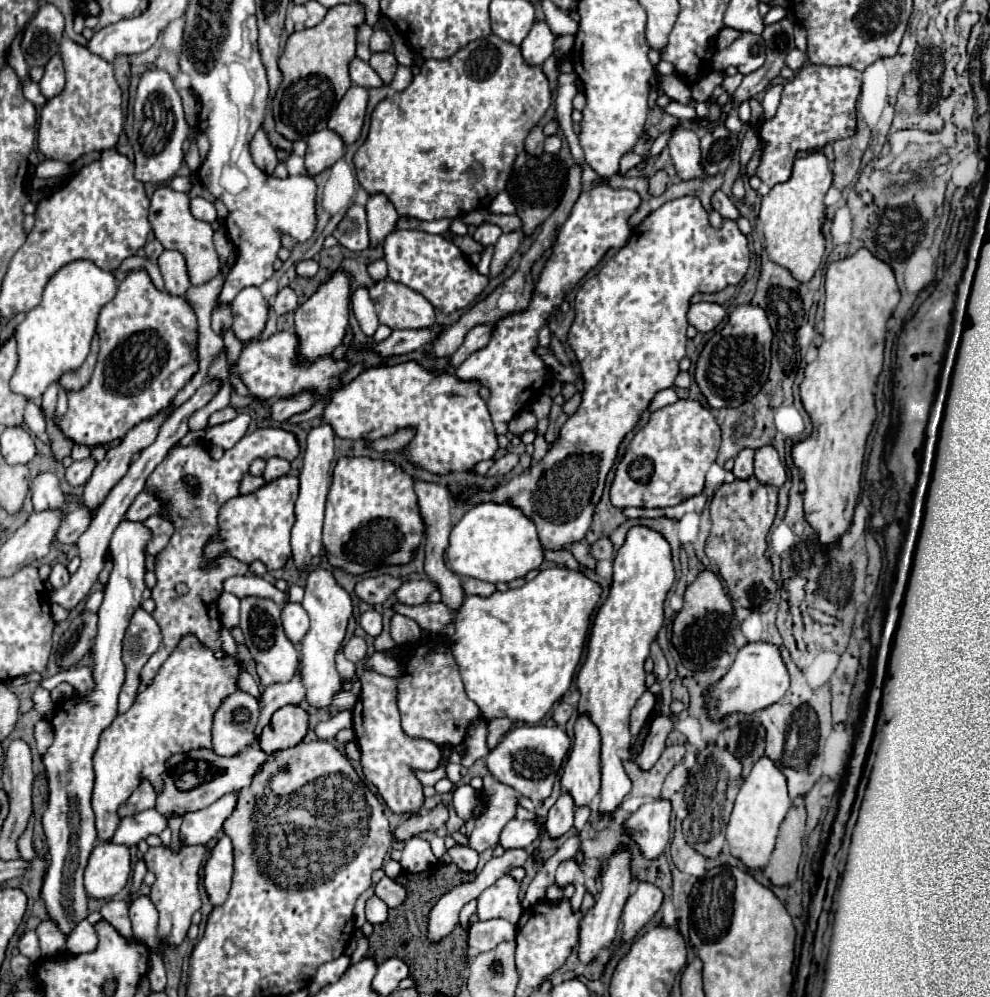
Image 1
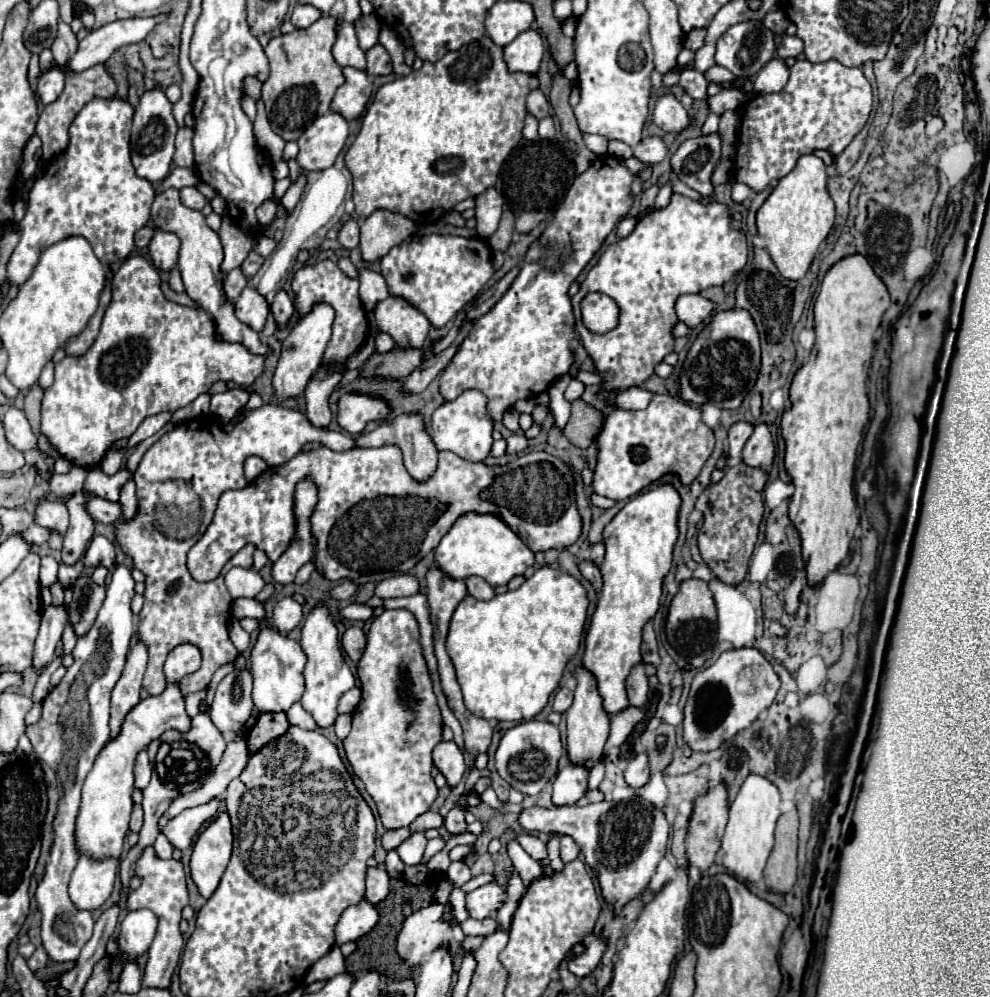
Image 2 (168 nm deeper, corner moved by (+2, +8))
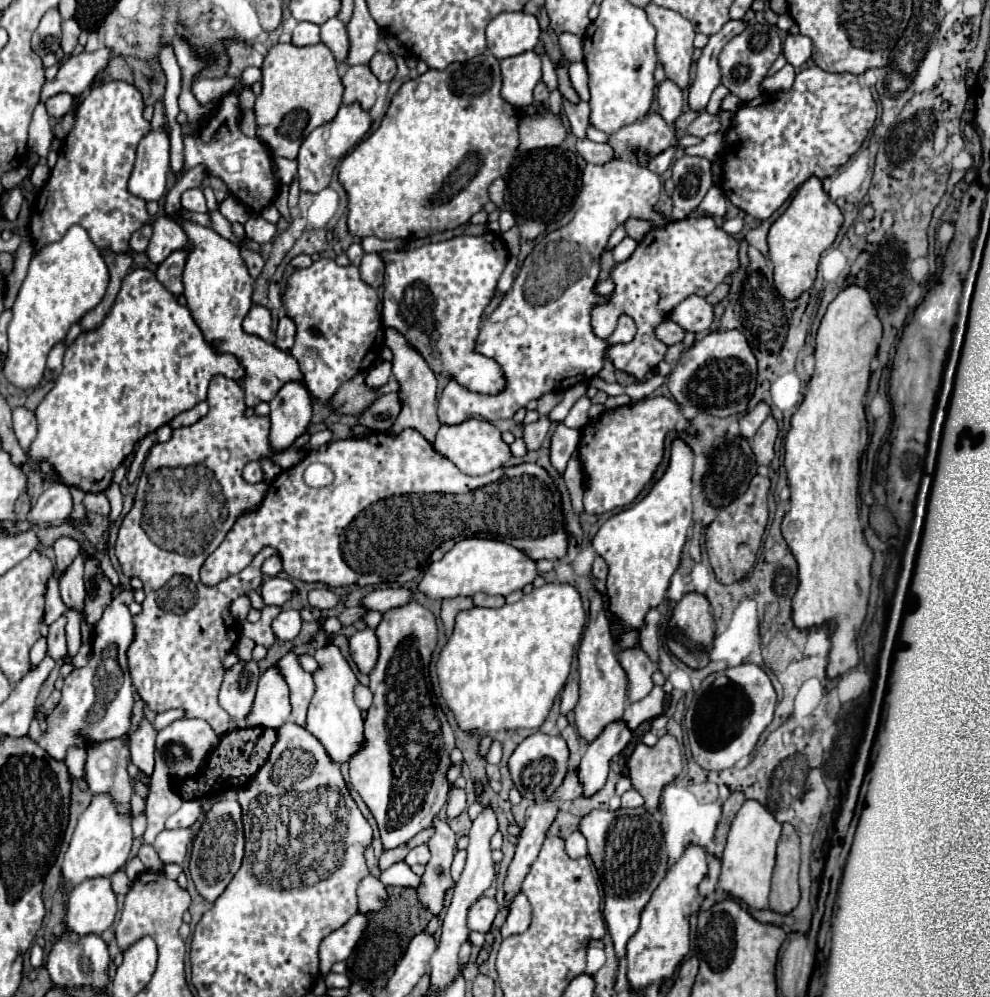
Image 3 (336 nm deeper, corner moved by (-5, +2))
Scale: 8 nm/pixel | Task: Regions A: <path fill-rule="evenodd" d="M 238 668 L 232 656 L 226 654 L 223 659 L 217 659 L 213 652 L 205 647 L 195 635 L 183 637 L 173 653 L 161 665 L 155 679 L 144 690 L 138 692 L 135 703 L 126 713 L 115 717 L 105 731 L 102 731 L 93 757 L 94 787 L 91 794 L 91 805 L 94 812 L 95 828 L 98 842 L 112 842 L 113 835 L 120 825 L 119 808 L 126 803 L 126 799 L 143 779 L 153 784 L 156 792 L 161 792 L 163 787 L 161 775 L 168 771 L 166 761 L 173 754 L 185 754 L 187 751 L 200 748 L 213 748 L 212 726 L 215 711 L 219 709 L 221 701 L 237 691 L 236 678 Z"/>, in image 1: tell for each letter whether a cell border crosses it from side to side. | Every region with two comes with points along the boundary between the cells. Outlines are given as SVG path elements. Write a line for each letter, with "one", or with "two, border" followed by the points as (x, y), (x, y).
A: one

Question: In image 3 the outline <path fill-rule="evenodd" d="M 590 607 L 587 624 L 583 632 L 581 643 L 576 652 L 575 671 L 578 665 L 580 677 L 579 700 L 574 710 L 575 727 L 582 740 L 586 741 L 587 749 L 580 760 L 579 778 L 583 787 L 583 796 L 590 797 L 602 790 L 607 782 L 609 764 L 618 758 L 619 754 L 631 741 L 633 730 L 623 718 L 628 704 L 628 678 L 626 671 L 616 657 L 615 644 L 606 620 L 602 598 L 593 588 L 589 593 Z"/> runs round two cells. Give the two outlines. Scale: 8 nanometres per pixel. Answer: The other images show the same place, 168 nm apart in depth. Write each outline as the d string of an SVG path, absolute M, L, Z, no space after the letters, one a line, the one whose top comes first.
M593 588L590 590L589 597L588 620L576 652L575 671L577 665L578 671L580 671L580 677L577 676L579 700L575 709L573 709L576 715L575 727L577 733L586 743L594 741L608 723L622 719L625 707L628 704L628 678L626 671L616 657L616 642L613 641L610 625L606 620L602 598L598 591Z
M622 719L608 723L602 733L587 743L584 757L580 760L579 778L583 796L590 797L602 790L607 782L609 764L631 741L633 730Z

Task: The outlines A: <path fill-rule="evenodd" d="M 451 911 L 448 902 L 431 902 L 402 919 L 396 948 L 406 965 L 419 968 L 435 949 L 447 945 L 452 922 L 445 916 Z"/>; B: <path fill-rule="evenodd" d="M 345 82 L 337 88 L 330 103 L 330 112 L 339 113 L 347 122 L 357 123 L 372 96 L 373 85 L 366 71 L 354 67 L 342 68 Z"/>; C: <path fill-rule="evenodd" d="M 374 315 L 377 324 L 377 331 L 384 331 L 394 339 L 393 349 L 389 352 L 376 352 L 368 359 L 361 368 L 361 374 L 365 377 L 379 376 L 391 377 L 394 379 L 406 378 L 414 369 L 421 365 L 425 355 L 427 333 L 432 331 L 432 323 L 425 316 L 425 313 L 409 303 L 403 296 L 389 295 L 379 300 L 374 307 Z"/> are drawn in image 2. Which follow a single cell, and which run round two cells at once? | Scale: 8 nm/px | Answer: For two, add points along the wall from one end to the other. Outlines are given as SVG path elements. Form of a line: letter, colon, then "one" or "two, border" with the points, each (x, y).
A: one
B: one
C: two, border (394, 342), (401, 346), (425, 347)

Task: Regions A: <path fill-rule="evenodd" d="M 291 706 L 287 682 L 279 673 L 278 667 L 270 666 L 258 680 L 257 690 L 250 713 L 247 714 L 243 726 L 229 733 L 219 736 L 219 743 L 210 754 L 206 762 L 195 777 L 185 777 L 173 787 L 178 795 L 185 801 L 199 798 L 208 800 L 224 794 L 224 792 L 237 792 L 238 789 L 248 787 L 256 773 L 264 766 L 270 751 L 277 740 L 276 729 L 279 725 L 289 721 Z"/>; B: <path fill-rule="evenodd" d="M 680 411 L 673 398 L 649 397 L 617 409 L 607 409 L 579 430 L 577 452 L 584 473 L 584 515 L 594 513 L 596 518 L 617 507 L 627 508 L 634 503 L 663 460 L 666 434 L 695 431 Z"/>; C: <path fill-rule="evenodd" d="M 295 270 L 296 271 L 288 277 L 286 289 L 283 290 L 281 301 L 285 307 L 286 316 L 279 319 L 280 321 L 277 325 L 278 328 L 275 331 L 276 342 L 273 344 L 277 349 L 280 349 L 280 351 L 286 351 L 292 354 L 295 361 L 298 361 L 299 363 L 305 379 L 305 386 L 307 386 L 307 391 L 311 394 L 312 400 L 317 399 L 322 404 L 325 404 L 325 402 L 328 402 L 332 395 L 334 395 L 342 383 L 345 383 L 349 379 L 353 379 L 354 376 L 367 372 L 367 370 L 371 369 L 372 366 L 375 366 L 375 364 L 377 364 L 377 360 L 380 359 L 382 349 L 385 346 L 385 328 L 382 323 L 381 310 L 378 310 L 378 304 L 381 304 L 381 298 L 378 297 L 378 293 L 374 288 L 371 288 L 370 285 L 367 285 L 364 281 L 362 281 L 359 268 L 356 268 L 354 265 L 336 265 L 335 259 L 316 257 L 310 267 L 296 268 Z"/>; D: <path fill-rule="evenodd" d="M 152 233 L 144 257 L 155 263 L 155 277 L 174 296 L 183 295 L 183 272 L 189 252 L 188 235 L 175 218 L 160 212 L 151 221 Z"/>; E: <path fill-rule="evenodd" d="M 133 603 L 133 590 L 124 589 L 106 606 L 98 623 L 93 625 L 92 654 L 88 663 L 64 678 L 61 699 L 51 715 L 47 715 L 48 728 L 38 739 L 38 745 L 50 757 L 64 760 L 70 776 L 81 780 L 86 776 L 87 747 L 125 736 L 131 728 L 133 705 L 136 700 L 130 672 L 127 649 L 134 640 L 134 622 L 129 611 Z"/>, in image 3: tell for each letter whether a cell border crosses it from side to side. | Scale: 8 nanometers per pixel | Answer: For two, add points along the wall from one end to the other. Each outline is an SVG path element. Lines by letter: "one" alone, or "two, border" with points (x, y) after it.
A: two, border (243, 726), (273, 728), (275, 730)
B: one
C: two, border (286, 316), (295, 326), (293, 345), (288, 351)
D: two, border (187, 245), (172, 250), (157, 265)
E: two, border (85, 748), (72, 745), (65, 752), (64, 759)

